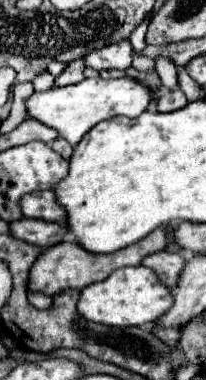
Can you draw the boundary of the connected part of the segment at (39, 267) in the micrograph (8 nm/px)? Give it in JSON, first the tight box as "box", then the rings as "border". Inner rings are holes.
{"box":[30,228,166,296],"border":[[[158,228],[154,234],[148,234],[142,242],[136,242],[134,246],[126,246],[126,250],[118,250],[114,254],[92,254],[84,250],[78,242],[60,242],[48,250],[44,250],[34,266],[30,268],[30,290],[40,290],[46,296],[56,296],[60,290],[76,288],[82,290],[94,282],[106,280],[114,270],[122,266],[140,266],[142,260],[148,254],[162,252],[166,248],[166,230]]]}

